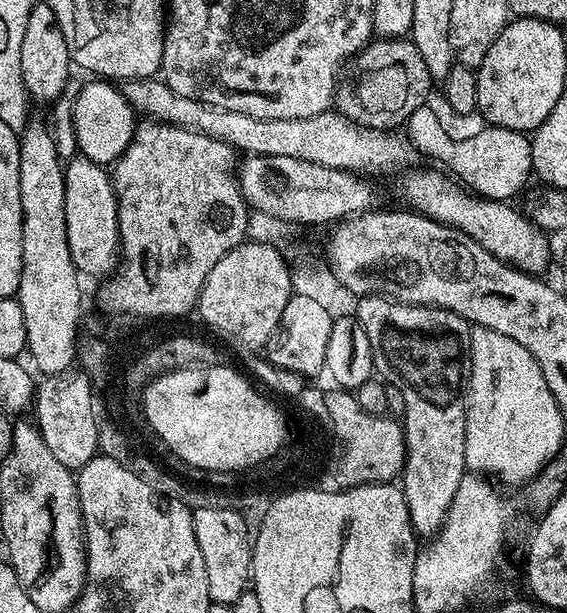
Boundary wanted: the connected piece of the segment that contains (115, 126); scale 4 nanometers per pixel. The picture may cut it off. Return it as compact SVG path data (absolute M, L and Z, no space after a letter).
M88 79L72 105L70 120L79 156L108 167L124 154L132 141L138 124L138 114L111 80Z

